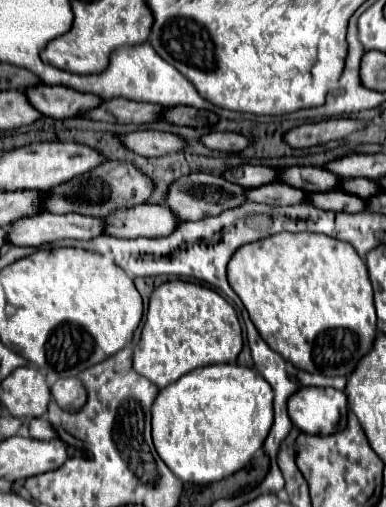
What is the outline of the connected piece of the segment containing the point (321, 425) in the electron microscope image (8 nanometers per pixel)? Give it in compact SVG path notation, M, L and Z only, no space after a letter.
M299 389L287 409L293 425L309 435L333 435L347 427L347 395L337 389Z

